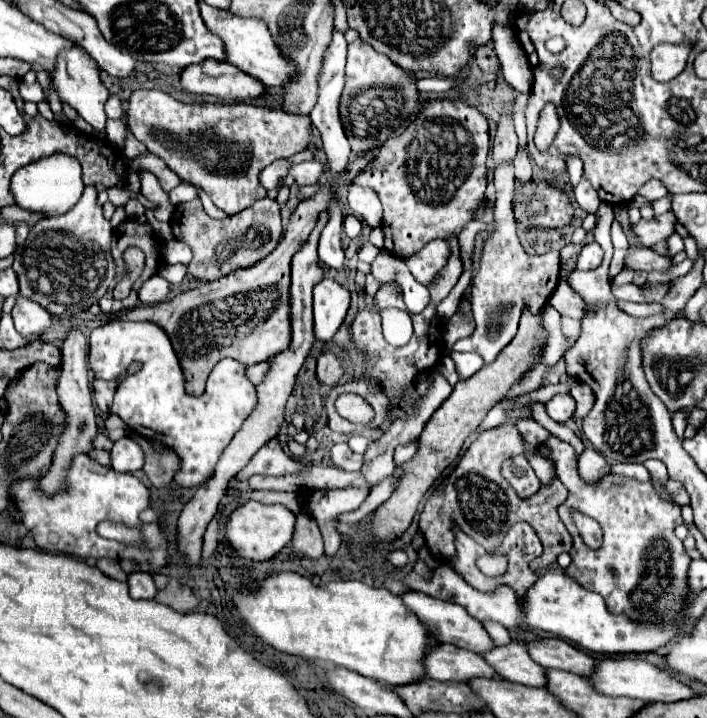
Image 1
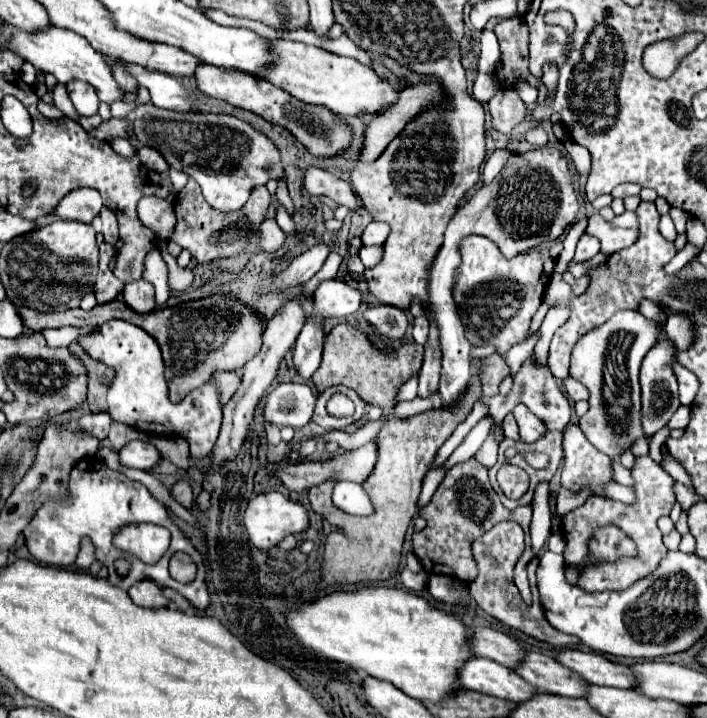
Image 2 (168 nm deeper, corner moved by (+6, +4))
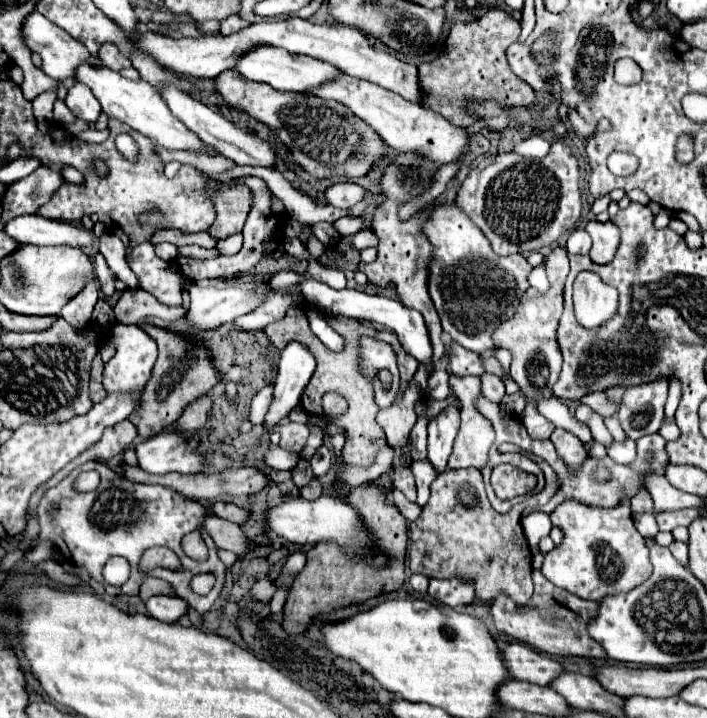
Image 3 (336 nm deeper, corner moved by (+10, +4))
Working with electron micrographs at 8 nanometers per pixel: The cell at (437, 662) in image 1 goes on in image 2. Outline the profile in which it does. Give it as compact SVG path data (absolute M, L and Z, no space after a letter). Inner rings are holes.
M476 656L464 662L464 666L458 672L458 682L468 690L484 692L488 696L496 696L510 702L524 702L538 692L510 668L504 668L494 660Z

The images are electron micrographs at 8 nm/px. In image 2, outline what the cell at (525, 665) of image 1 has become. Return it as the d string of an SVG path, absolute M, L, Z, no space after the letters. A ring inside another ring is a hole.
M526 652L524 660L516 664L514 670L520 678L528 680L534 688L548 694L568 696L568 698L584 698L588 682L576 672L558 664L552 656L540 652Z

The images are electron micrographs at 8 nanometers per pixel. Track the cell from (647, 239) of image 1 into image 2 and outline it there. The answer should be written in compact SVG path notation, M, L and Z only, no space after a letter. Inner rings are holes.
M628 210L616 216L612 222L604 222L602 216L598 214L588 218L586 232L602 242L604 254L614 254L620 252L622 248L628 248L632 242L636 242L636 236L640 234L636 212L628 212Z

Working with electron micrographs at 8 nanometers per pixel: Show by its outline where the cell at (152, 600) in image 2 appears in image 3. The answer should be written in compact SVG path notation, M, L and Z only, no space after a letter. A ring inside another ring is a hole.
M152 596L146 602L146 608L152 618L162 620L166 624L174 624L182 616L186 616L188 602L184 602L182 598L176 598L176 596Z

